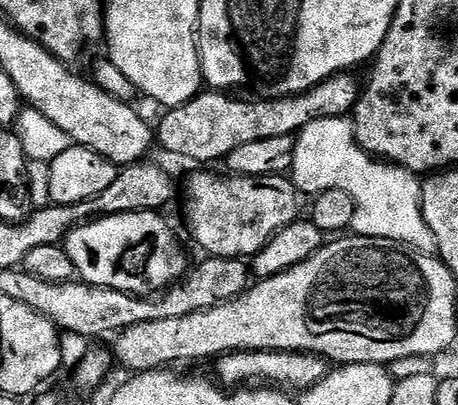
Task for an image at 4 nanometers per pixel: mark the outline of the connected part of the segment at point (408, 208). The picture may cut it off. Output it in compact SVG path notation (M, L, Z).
M326 117L312 120L295 137L290 179L304 194L346 190L354 198L351 231L358 236L390 238L428 255L436 252L437 240L422 214L422 180L408 168L369 156L358 146L351 119Z

